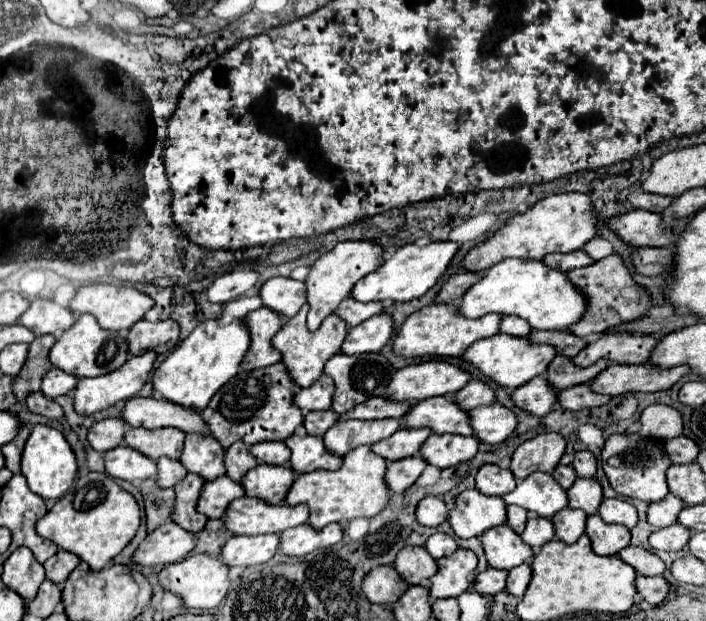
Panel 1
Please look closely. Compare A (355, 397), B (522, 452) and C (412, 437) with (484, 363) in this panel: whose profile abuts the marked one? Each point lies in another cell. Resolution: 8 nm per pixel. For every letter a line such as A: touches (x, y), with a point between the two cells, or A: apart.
A: apart
B: apart
C: apart

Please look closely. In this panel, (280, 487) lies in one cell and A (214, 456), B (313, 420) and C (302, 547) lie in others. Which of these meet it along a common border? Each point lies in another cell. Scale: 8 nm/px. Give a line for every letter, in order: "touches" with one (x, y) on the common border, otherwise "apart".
A: apart
B: apart
C: apart

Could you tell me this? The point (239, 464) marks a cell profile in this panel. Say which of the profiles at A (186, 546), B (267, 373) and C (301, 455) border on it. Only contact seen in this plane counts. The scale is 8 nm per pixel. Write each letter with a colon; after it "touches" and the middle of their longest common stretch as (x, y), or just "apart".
A: apart
B: touches (240, 441)
C: apart

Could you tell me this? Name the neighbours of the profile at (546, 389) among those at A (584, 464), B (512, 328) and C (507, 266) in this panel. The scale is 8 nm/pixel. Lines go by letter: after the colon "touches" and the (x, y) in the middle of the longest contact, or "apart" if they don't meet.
A: apart
B: apart
C: apart

